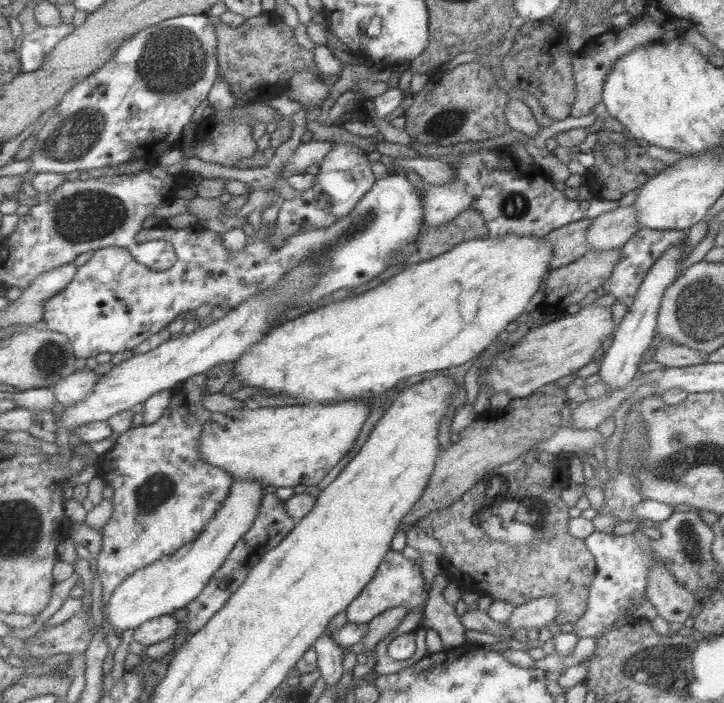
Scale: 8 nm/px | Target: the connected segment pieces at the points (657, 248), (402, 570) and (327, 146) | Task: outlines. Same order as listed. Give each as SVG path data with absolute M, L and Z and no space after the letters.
M639 229L633 233L633 236L621 246L619 251L619 262L613 266L611 275L607 277L601 288L605 294L611 294L615 300L621 300L625 306L629 306L636 290L643 280L646 271L651 268L651 264L655 263L657 256L661 256L661 252L665 252L671 246L681 244L686 238L686 230L654 230L654 229Z
M390 551L385 556L384 563L380 565L377 575L364 592L348 607L348 622L354 624L371 623L377 616L387 610L405 606L409 611L417 607L427 606L429 592L425 588L425 576L421 572L421 566L413 560L406 558L404 554Z
M311 140L301 144L300 148L293 154L292 159L285 165L285 171L281 171L281 178L288 180L295 174L304 173L313 164L321 166L325 158L334 150L334 144L335 142L331 140L321 142L319 140Z

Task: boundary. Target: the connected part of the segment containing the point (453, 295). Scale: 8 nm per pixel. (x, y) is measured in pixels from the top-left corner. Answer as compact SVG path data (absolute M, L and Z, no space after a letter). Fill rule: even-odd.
M512 234L495 238L487 236L483 239L465 241L444 255L437 255L435 259L426 260L419 264L407 265L401 272L389 277L387 281L360 295L355 294L353 298L345 298L339 304L333 302L329 306L318 307L304 315L277 325L265 339L257 343L256 346L249 348L249 351L245 352L240 360L233 363L234 376L241 380L243 387L251 386L251 388L259 388L259 390L271 390L273 396L277 392L277 396L299 400L300 404L305 406L321 406L355 400L355 398L363 399L369 398L369 396L377 396L377 394L387 393L400 383L404 383L403 380L405 378L419 378L425 372L440 372L445 370L445 368L451 368L451 366L467 364L469 360L479 355L492 344L492 341L497 338L497 334L507 326L507 322L515 320L515 316L519 316L519 312L523 312L523 308L527 306L527 300L537 290L542 288L543 280L545 280L548 272L547 268L549 268L551 255L553 255L551 244L541 236L518 236L517 234ZM463 316L467 316L465 320L467 320L469 328L463 328Z

